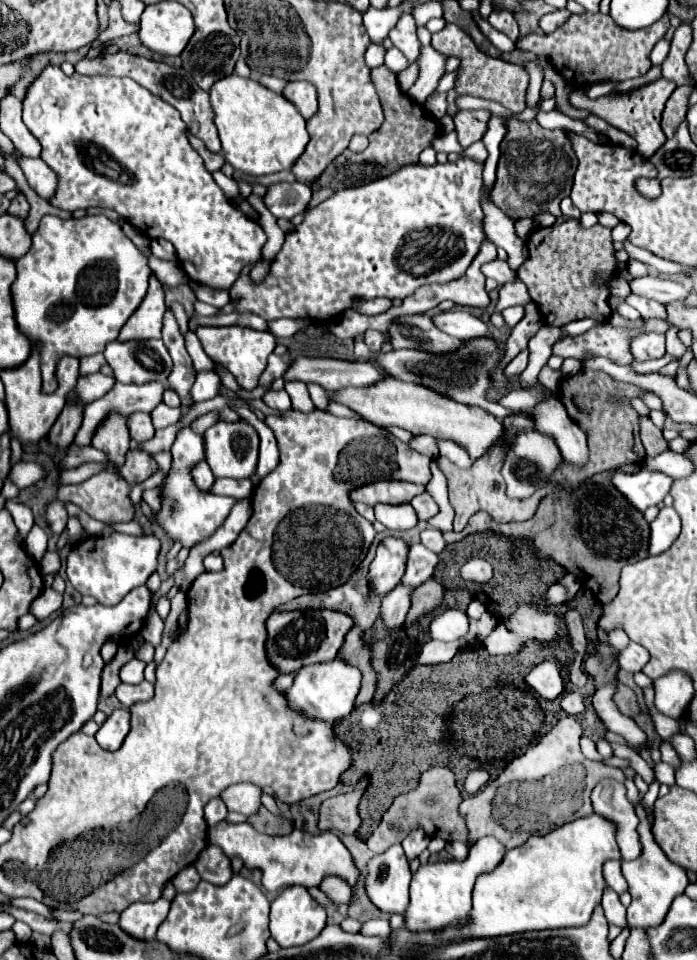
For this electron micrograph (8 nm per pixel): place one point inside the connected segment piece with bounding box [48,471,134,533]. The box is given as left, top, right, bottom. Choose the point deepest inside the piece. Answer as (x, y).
(104, 496)

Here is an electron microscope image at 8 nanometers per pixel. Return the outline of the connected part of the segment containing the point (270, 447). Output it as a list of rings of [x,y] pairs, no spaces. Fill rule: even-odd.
[[[230,405],[230,409],[234,409],[242,419],[246,419],[260,435],[260,461],[256,467],[256,473],[250,477],[252,485],[256,487],[276,465],[278,465],[278,447],[276,447],[276,439],[272,430],[264,425],[264,422],[258,419],[255,413],[252,413],[248,407],[236,407]]]

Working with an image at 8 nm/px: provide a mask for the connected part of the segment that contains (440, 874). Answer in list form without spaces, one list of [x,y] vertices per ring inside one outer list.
[[[484,837],[472,845],[470,855],[464,861],[438,861],[422,865],[410,883],[410,905],[404,913],[406,929],[412,933],[442,931],[448,927],[468,925],[472,913],[472,889],[480,873],[490,873],[504,857],[504,847],[494,837]]]

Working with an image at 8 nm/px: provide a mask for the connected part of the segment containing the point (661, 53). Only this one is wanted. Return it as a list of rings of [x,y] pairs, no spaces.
[[[658,41],[656,43],[656,47],[652,49],[652,55],[650,55],[650,59],[652,59],[652,65],[662,65],[662,61],[664,61],[664,57],[668,55],[668,49],[670,49],[670,43],[668,41]]]

